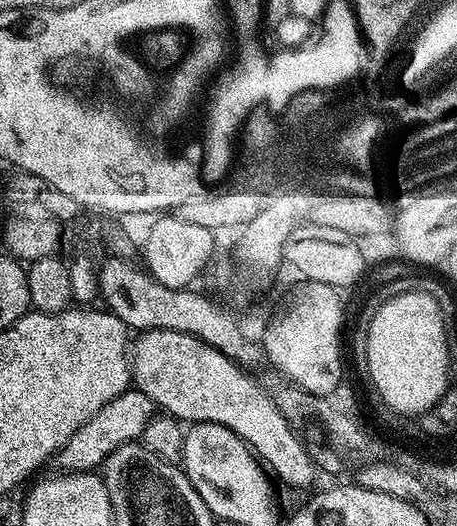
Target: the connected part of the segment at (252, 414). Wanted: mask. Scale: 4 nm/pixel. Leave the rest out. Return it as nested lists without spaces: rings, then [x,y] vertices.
[[[148,329],[136,337],[139,338],[136,341],[134,338],[129,349],[134,388],[140,389],[164,414],[174,417],[180,423],[208,421],[224,425],[251,447],[252,453],[270,470],[280,486],[283,484],[291,489],[307,489],[314,483],[317,466],[307,452],[306,444],[301,440],[300,434],[292,429],[285,415],[277,411],[273,399],[264,391],[262,384],[245,374],[248,372],[245,372],[244,366],[236,365],[220,349],[209,347],[201,339],[188,333]]]

